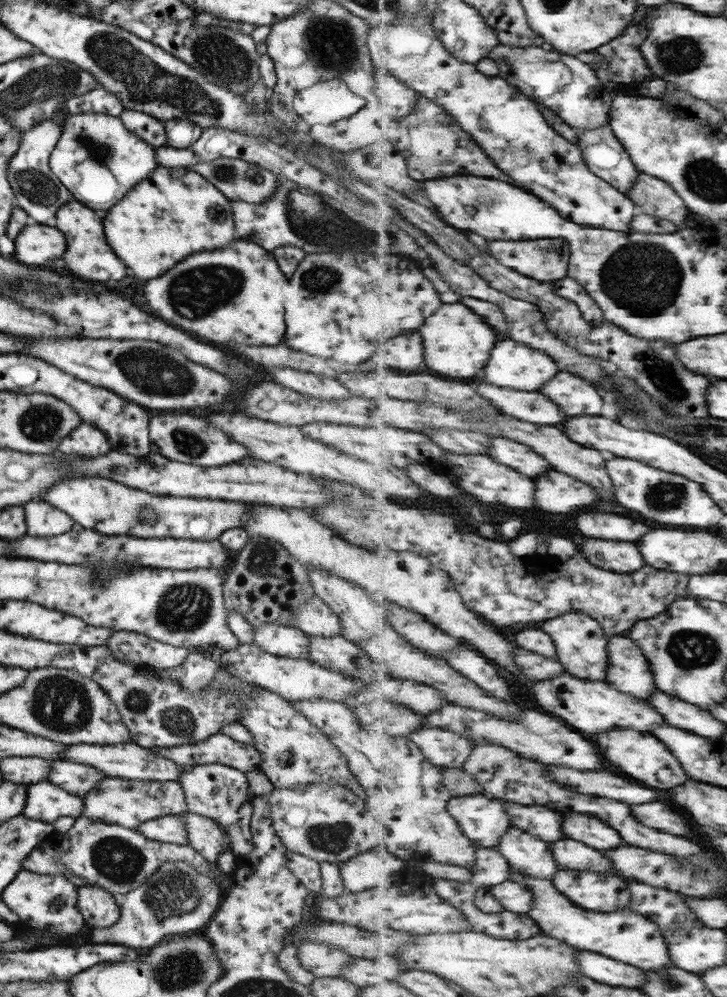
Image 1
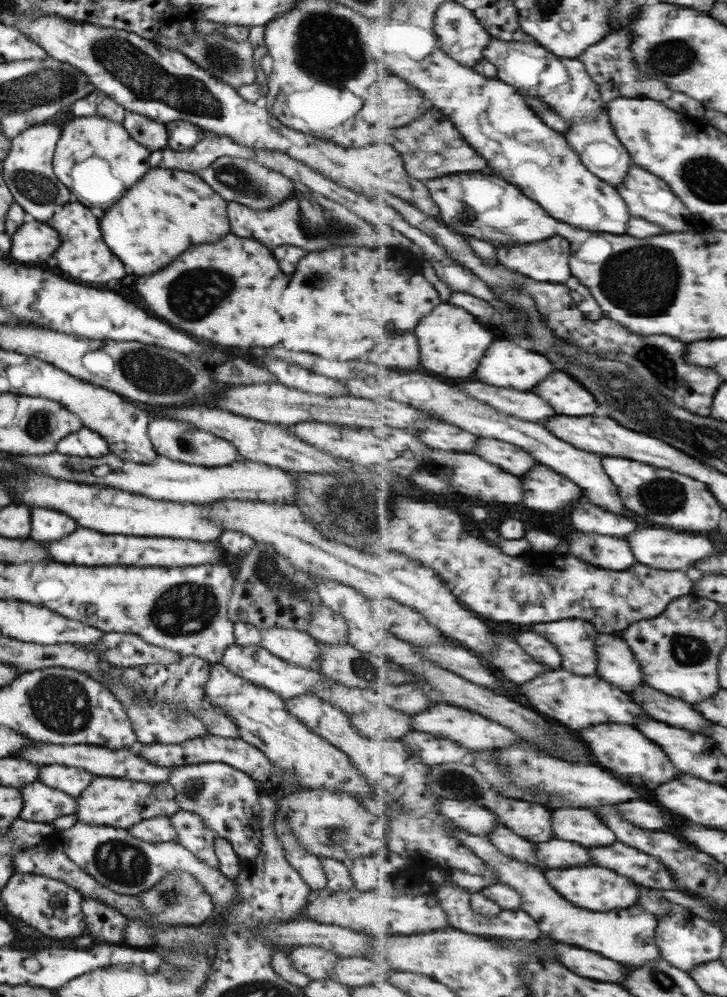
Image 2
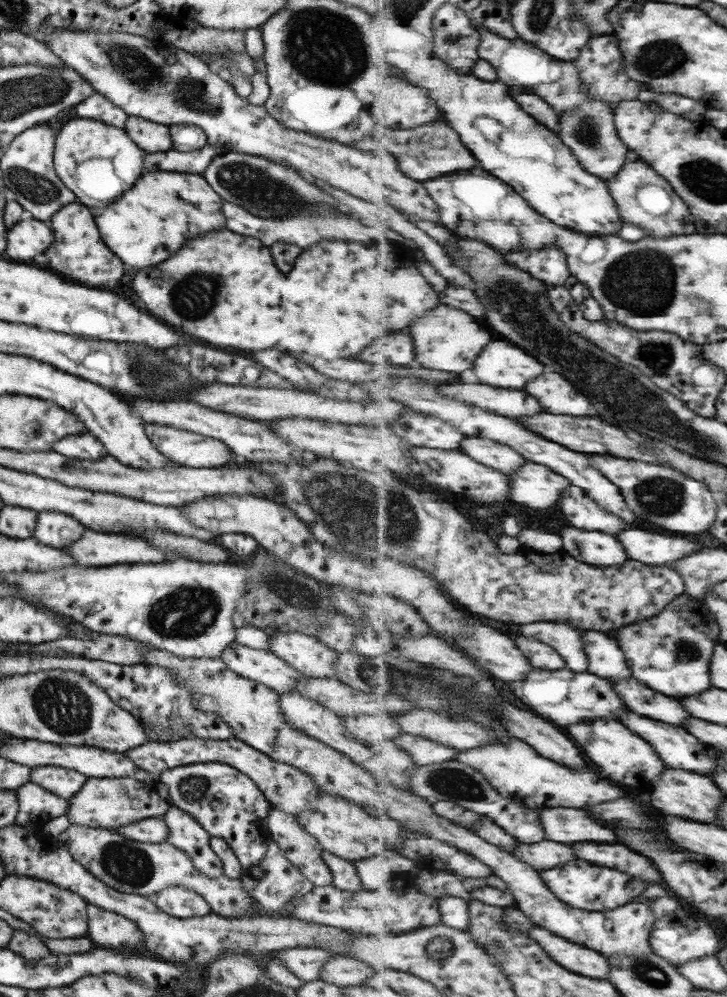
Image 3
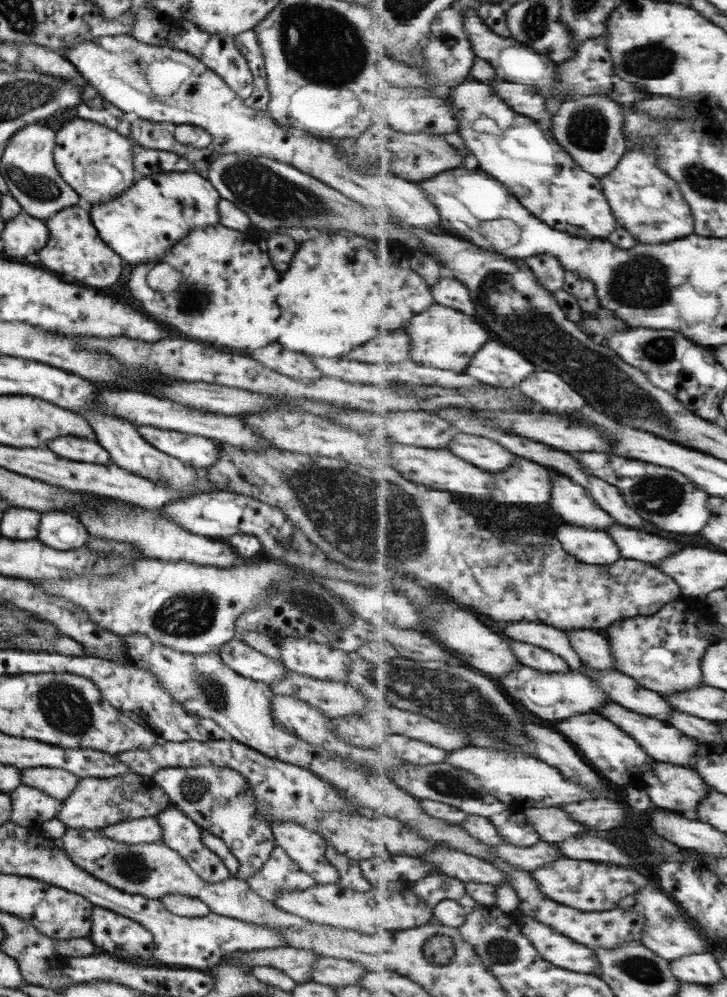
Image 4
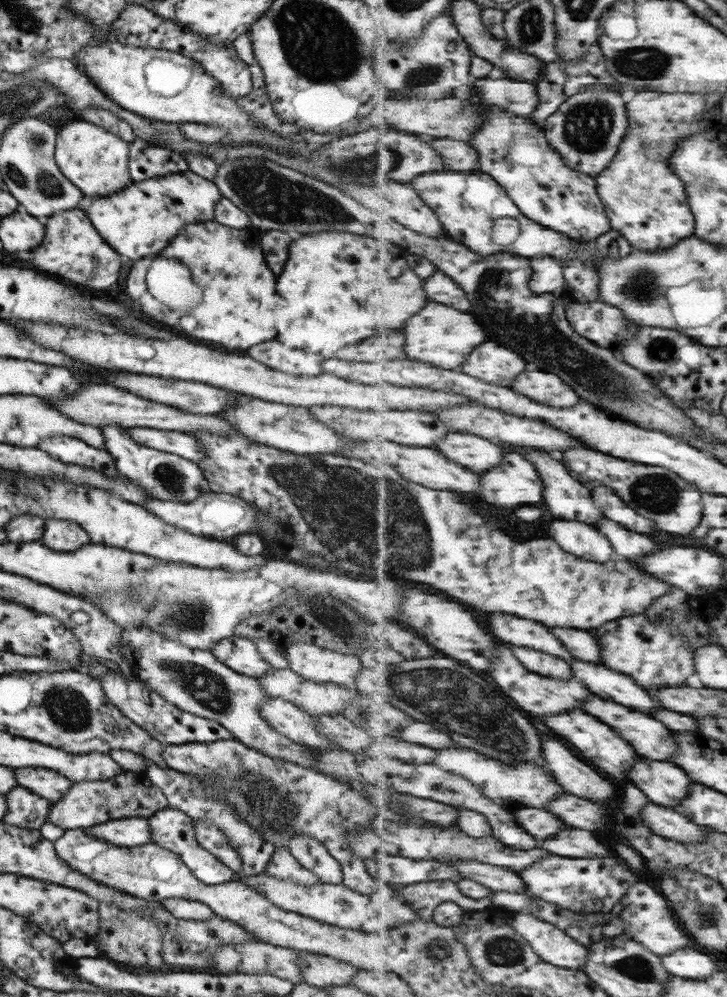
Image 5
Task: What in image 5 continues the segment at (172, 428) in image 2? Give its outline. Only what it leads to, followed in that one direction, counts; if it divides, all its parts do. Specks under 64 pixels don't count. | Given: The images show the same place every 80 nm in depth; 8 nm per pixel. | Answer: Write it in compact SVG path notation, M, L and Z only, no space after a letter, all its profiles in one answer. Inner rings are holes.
M134 427L127 429L127 435L137 444L153 448L155 451L181 456L194 463L198 463L205 454L205 448L201 443L197 443L195 437L181 432Z

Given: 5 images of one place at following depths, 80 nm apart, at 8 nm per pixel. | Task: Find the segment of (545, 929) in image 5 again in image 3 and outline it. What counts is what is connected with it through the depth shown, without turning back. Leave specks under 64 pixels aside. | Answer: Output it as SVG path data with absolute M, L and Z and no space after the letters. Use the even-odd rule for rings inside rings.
M535 925L529 935L539 943L551 959L555 960L563 968L581 976L597 979L607 979L611 974L611 963L605 955L583 945L574 944L561 936L555 936L553 932Z

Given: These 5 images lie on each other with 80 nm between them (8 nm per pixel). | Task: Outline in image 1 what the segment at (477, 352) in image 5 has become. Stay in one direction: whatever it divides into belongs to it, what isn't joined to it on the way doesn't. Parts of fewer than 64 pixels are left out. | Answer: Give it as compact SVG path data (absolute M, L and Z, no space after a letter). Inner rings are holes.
M503 340L503 342L497 342L497 348L493 348L493 356L485 366L485 380L495 386L533 392L533 390L539 390L543 384L547 384L553 376L557 376L559 370L562 369L555 364L555 359L543 351L519 344L515 340Z

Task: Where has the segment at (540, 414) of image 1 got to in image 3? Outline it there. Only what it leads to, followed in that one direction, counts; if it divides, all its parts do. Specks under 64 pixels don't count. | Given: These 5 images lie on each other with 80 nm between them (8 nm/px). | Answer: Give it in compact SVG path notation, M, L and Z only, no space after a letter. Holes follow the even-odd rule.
M445 384L438 388L443 396L481 406L509 418L527 416L527 414L535 416L543 412L543 406L539 404L539 400L521 390L503 390L487 384Z

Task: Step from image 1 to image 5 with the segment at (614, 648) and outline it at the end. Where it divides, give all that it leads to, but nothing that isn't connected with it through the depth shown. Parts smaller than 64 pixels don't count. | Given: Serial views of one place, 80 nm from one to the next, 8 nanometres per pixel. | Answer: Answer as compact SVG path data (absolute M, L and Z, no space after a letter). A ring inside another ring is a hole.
M553 626L550 630L556 638L563 642L565 648L573 654L575 659L597 662L597 664L602 662L601 645L598 637L595 638L593 634L589 634L587 629L577 630L577 628Z

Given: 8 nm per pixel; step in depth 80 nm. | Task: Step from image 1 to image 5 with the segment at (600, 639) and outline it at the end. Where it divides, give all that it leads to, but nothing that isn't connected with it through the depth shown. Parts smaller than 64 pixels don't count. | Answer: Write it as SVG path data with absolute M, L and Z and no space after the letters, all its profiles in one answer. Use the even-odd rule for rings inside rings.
M493 614L488 620L492 634L509 646L531 647L539 652L546 652L553 656L571 662L573 654L557 640L555 634L549 632L550 628L535 620L525 620L509 614Z

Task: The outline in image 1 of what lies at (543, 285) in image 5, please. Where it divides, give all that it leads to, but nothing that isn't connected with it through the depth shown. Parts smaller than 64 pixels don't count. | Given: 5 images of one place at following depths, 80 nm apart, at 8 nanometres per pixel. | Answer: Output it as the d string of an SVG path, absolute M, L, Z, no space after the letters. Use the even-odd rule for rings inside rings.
M539 239L532 241L521 240L491 240L489 253L501 264L515 268L521 274L533 277L534 279L552 283L568 276L570 256L572 253L569 242L565 239Z

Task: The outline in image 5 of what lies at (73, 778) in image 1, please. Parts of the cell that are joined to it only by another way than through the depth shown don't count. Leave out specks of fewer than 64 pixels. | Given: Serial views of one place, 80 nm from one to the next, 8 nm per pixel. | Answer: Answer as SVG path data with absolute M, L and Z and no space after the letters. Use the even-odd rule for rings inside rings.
M13 768L13 774L19 786L51 803L59 800L71 786L64 776L46 768Z

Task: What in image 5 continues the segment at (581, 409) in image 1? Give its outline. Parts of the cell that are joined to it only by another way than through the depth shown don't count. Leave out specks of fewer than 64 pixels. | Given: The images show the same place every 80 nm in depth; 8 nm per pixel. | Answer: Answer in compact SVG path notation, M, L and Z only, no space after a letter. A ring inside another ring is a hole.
M525 372L513 384L513 390L543 402L543 404L553 404L553 406L575 406L579 402L579 396L571 386L567 386L559 376L549 374L549 372Z

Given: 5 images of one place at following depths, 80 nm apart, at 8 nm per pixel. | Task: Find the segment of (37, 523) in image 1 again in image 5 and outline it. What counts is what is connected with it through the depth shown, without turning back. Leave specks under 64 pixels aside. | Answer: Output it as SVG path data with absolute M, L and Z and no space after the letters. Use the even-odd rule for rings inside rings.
M56 518L45 520L41 542L56 552L72 552L90 543L87 533L74 522L63 522Z

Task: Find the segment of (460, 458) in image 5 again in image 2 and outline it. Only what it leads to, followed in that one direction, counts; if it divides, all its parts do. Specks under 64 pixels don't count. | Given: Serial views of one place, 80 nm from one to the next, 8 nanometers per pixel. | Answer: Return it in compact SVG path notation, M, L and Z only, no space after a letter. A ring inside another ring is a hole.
M481 437L481 442L475 448L474 453L481 458L485 458L487 462L497 464L503 470L507 470L511 474L517 474L517 476L527 474L537 464L537 460L529 452L521 450L519 446L503 440L493 440L493 438Z

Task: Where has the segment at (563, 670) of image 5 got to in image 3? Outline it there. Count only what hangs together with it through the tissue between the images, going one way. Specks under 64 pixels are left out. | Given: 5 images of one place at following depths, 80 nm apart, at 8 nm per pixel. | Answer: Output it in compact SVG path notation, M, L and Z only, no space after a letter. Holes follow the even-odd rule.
M519 636L517 646L527 656L534 668L555 671L565 669L565 659L548 644L535 640L532 636Z

